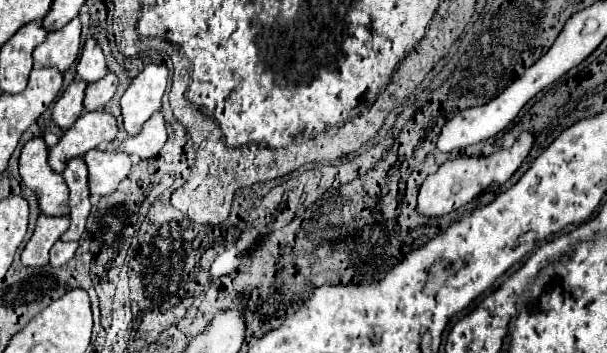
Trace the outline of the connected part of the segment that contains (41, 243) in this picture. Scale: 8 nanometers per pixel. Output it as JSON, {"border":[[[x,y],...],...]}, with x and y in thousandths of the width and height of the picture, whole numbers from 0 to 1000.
{"border":[[[64,606],[58,657],[35,714],[38,754],[74,754],[81,742],[81,708],[97,669],[114,646],[114,612],[74,612]]]}

